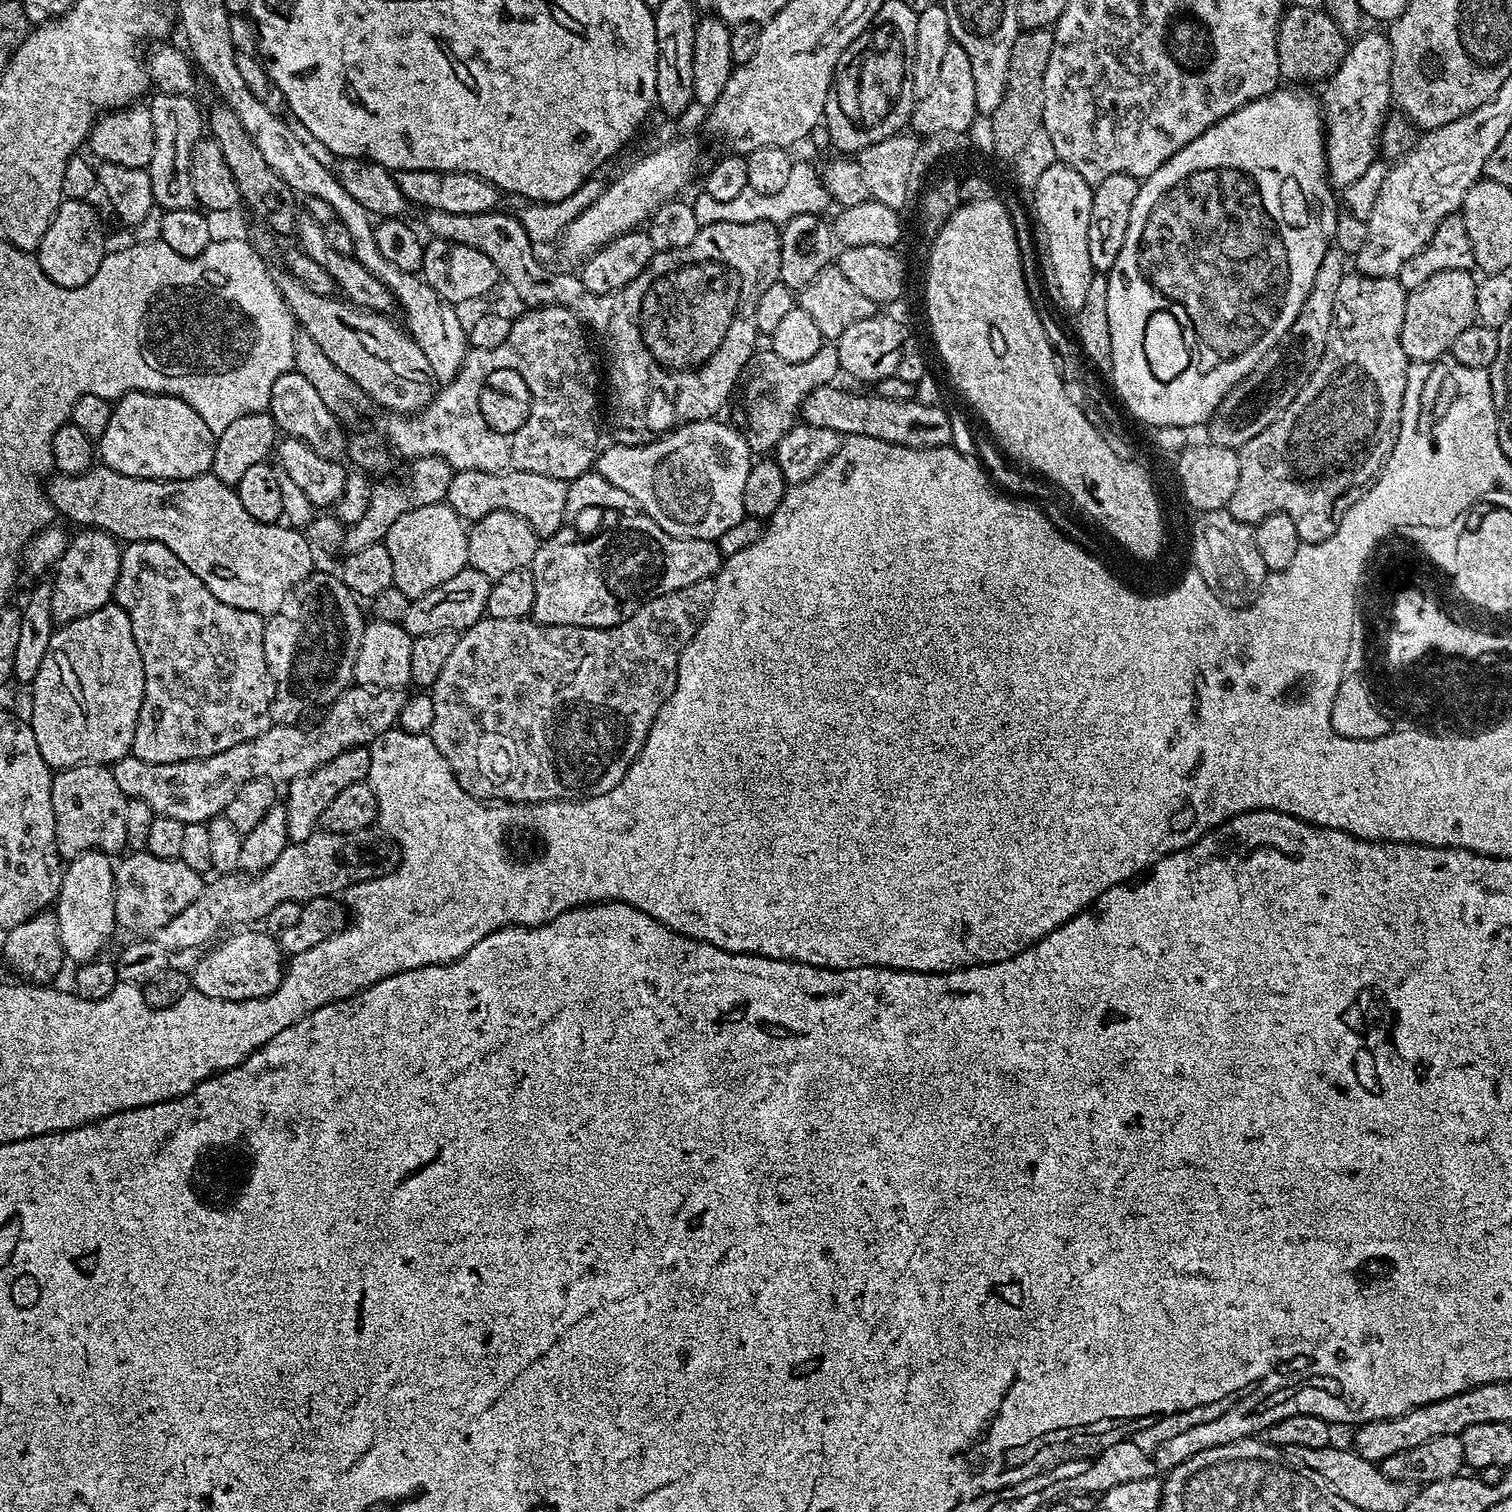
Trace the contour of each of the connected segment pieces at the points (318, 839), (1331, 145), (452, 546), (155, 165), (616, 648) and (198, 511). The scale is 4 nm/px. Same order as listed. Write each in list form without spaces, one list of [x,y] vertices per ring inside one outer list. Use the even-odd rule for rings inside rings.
[[[317,830],[306,842],[297,844],[288,843],[286,850],[274,858],[270,867],[262,869],[255,874],[220,874],[216,881],[205,883],[202,894],[178,914],[178,918],[172,918],[166,926],[162,926],[154,934],[154,939],[158,946],[166,946],[169,953],[176,954],[179,948],[200,948],[203,949],[209,943],[215,932],[220,932],[223,928],[234,926],[252,926],[255,920],[267,921],[270,910],[282,902],[294,902],[300,904],[305,900],[322,898],[323,896],[335,897],[345,890],[351,889],[358,882],[363,880],[371,881],[376,876],[383,876],[385,872],[393,871],[397,867],[398,860],[395,855],[388,853],[384,848],[368,848],[372,844],[371,831],[363,832],[325,832]]]
[[[1372,32],[1369,36],[1361,35],[1349,47],[1348,52],[1342,58],[1338,70],[1329,76],[1323,85],[1324,93],[1319,93],[1318,103],[1324,122],[1324,163],[1326,165],[1326,175],[1329,184],[1333,189],[1342,190],[1350,186],[1361,176],[1370,170],[1370,166],[1378,156],[1378,141],[1380,139],[1380,129],[1386,123],[1389,115],[1388,104],[1393,103],[1392,83],[1390,82],[1390,66],[1392,65],[1392,51],[1387,35]]]
[[[443,502],[420,506],[402,514],[389,528],[382,543],[390,550],[390,562],[394,566],[393,585],[402,590],[410,598],[415,598],[434,590],[434,586],[442,586],[442,582],[450,582],[454,574],[458,574],[468,564],[468,528],[458,513]]]
[[[162,92],[153,97],[148,109],[154,118],[154,155],[147,166],[153,201],[165,210],[195,208],[194,182],[190,182],[190,154],[205,131],[205,117],[202,112],[200,116],[200,108],[192,101],[191,95]]]
[[[715,579],[682,586],[682,590],[674,590],[670,594],[662,594],[646,602],[637,612],[630,614],[626,622],[613,628],[554,626],[553,624],[538,624],[531,618],[515,620],[514,618],[488,616],[480,620],[460,633],[458,646],[454,646],[446,667],[443,668],[442,674],[438,674],[438,682],[434,682],[430,690],[434,702],[434,722],[430,738],[436,747],[436,754],[444,761],[450,762],[452,775],[460,783],[460,788],[466,795],[485,802],[507,802],[519,805],[541,802],[587,802],[592,796],[606,794],[606,790],[614,790],[614,786],[622,782],[626,770],[630,770],[630,766],[638,758],[646,734],[658,710],[662,710],[670,694],[674,694],[678,658],[686,645],[696,637],[697,630],[702,626],[710,610],[710,602],[714,602],[715,589]]]
[[[93,466],[77,476],[53,475],[47,481],[46,491],[53,509],[59,515],[61,512],[66,519],[80,524],[76,526],[100,528],[120,542],[162,542],[162,546],[174,550],[174,554],[178,554],[178,558],[182,558],[182,562],[186,562],[186,566],[202,578],[206,590],[210,590],[218,602],[226,602],[226,606],[246,610],[254,616],[267,618],[278,612],[285,598],[314,571],[314,549],[303,531],[280,522],[263,524],[250,518],[235,487],[211,474],[185,480],[143,480],[118,474],[118,470],[113,468]]]

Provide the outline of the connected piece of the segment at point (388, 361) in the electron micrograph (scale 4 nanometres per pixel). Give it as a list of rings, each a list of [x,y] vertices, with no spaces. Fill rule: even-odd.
[[[284,270],[281,276],[275,277],[274,288],[279,299],[288,303],[292,318],[302,327],[303,333],[312,336],[314,342],[322,346],[326,358],[330,358],[330,362],[334,362],[334,366],[338,366],[342,374],[349,376],[367,394],[373,405],[381,404],[382,407],[389,408],[387,411],[392,414],[415,414],[428,405],[436,395],[438,388],[434,383],[426,354],[422,354],[422,350],[411,335],[401,325],[400,329],[394,321],[388,320],[392,318],[385,313],[353,308],[343,299],[314,294],[288,270]]]

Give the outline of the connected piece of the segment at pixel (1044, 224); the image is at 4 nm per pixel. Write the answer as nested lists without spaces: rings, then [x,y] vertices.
[[[1054,163],[1050,170],[1045,170],[1042,178],[1038,178],[1035,188],[1031,189],[1032,208],[1036,211],[1036,228],[1044,239],[1044,280],[1048,283],[1048,296],[1068,314],[1074,314],[1082,310],[1087,290],[1093,278],[1092,267],[1090,266],[1090,206],[1092,205],[1093,185],[1078,174],[1070,166],[1062,163]]]

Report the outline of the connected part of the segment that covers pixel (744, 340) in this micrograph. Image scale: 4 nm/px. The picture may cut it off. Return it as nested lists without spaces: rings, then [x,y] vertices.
[[[493,210],[491,212],[483,212],[482,214],[474,214],[473,216],[463,216],[462,214],[446,214],[445,212],[428,212],[426,218],[428,218],[428,228],[432,231],[431,235],[437,240],[450,240],[454,244],[461,244],[462,246],[470,246],[474,250],[482,250],[482,254],[486,254],[486,258],[490,258],[490,262],[494,262],[494,266],[500,271],[501,277],[505,281],[509,280],[512,283],[512,288],[516,291],[516,296],[518,299],[524,303],[523,307],[525,309],[531,310],[533,308],[543,308],[545,304],[560,304],[563,308],[571,308],[577,316],[580,317],[581,321],[590,329],[591,335],[596,336],[598,339],[604,343],[604,348],[608,351],[608,356],[612,361],[608,364],[608,400],[612,403],[612,424],[616,427],[616,436],[615,439],[622,444],[643,444],[645,443],[646,438],[655,438],[663,433],[671,432],[673,428],[687,424],[690,420],[711,420],[717,415],[716,412],[724,403],[728,400],[728,395],[732,392],[732,387],[737,387],[738,381],[741,379],[742,373],[748,367],[748,360],[751,359],[754,353],[754,346],[752,346],[752,336],[757,335],[756,331],[756,300],[762,298],[762,294],[766,294],[766,286],[768,284],[775,284],[779,281],[780,278],[780,228],[775,224],[763,224],[762,222],[714,222],[713,224],[705,224],[699,230],[698,234],[694,238],[694,242],[690,242],[690,246],[682,246],[682,250],[670,250],[669,252],[657,252],[655,256],[652,257],[652,260],[646,266],[646,270],[642,274],[638,274],[638,278],[634,278],[634,282],[630,282],[626,286],[622,286],[618,290],[614,290],[610,294],[594,294],[593,292],[588,292],[586,286],[583,282],[580,281],[579,275],[572,274],[572,276],[559,276],[556,272],[547,272],[542,265],[536,261],[536,256],[531,252],[533,249],[530,247],[530,241],[526,230],[522,226],[519,215],[513,214],[512,216],[508,212],[500,212],[501,210]]]

